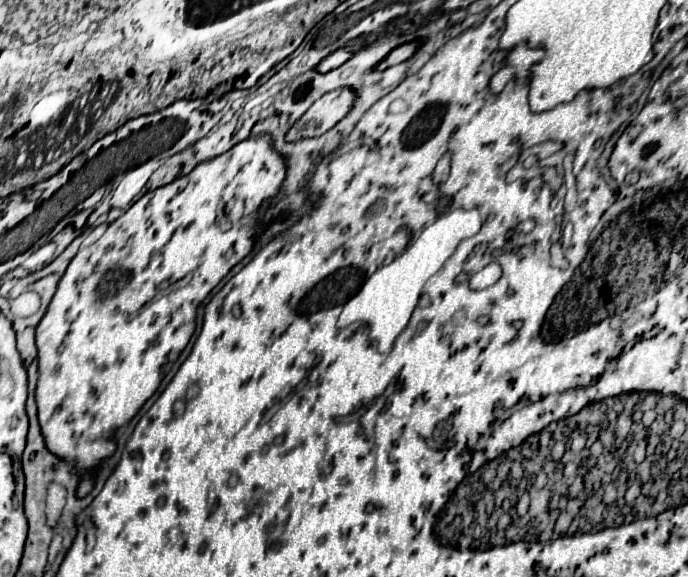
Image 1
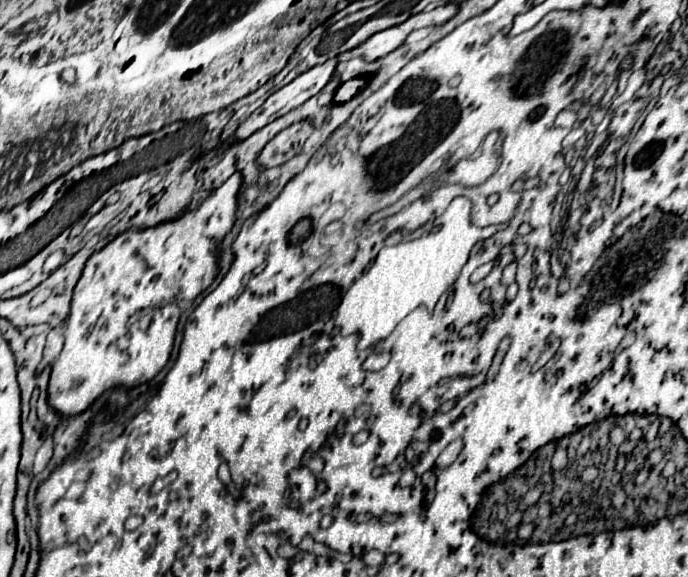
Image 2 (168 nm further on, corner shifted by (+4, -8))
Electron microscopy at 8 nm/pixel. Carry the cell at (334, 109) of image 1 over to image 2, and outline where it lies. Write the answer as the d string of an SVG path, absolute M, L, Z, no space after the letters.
M297 122L285 130L281 130L267 146L257 154L257 164L261 168L273 168L287 162L291 156L301 152L301 146L311 136L311 124Z

